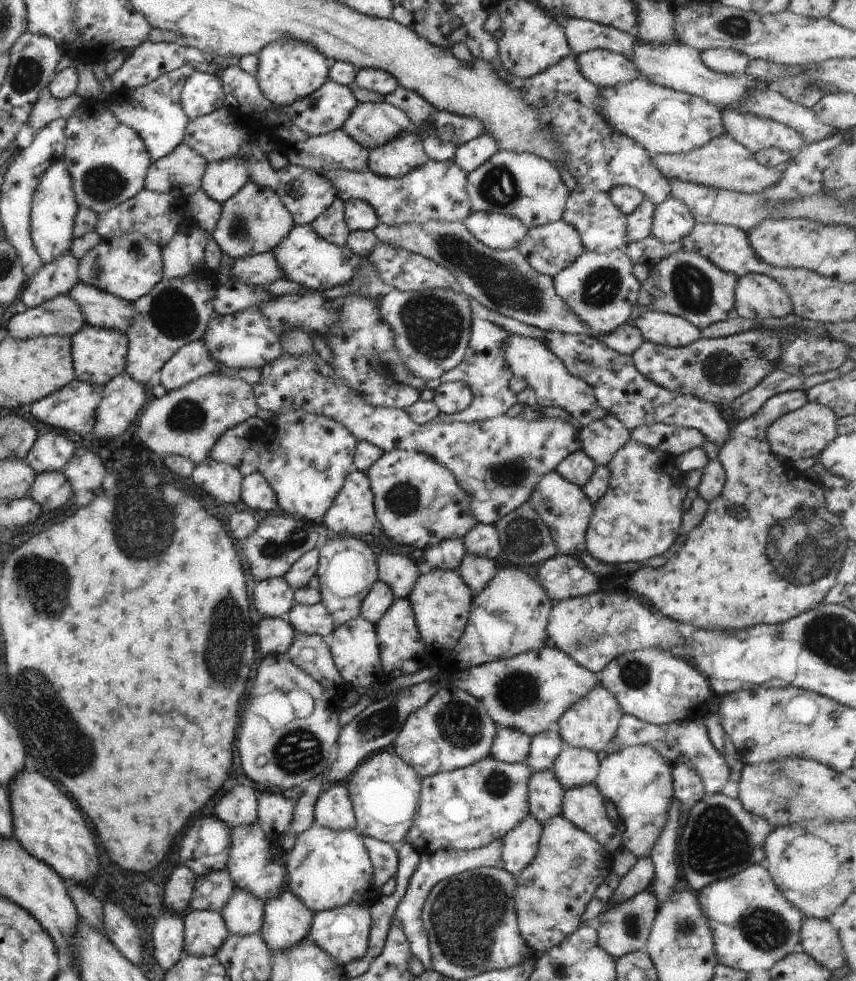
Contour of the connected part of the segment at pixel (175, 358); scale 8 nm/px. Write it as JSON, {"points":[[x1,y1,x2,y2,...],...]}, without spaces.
{"points":[[200,340,190,342,174,352,158,372,159,384,166,392,180,389,200,376,210,374,241,379,248,385,255,384,259,378,257,369,230,369,216,363,210,358]]}

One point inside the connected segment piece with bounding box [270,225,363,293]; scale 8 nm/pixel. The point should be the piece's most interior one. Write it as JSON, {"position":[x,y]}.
{"position":[304,258]}

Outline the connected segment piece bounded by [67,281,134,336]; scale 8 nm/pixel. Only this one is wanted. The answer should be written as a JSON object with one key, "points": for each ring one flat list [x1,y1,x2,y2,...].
{"points":[[81,281,67,295,80,306,87,326,116,330,126,336,134,319,131,303]]}

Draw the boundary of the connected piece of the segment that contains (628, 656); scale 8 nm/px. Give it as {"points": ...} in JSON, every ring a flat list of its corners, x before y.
{"points":[[652,648,625,653,616,656,596,675,598,684,614,696,625,714,647,724,694,721,710,714,710,683,701,672,669,651]]}

